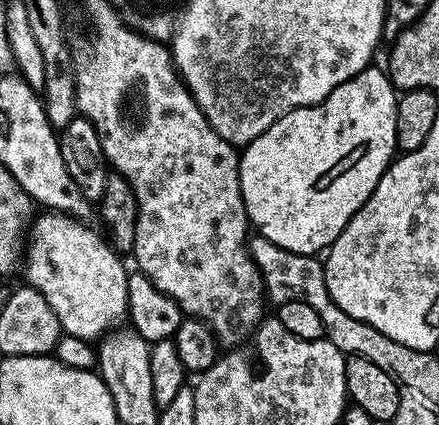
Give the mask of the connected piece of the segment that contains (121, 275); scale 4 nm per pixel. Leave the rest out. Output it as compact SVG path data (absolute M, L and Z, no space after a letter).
M40 213L32 220L25 241L26 284L53 307L64 334L94 342L126 318L128 266L123 266L124 258L87 223L65 213Z

